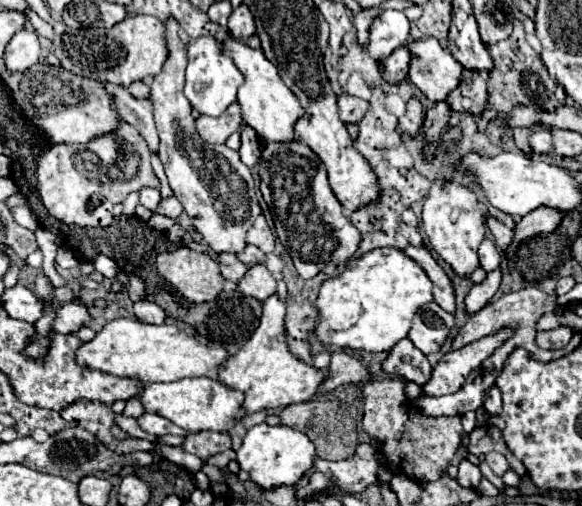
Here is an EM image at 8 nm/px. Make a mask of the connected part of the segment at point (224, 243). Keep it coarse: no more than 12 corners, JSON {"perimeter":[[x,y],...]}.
{"perimeter":[[186,45],[150,85],[158,157],[192,225],[240,253],[262,213],[238,151],[204,143],[182,95]]}

